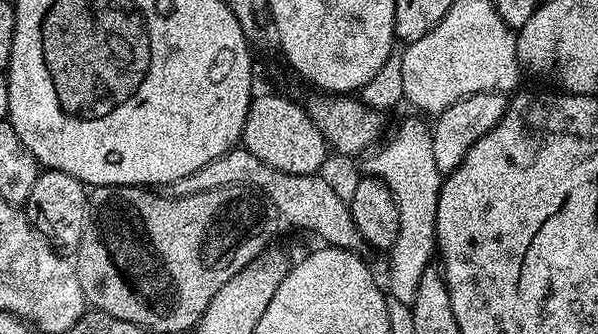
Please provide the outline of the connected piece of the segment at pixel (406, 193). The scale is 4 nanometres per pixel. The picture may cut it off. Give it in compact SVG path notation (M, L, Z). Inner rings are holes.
M416 117L417 119L407 119L405 120L391 135L391 141L384 140L382 144L378 146L366 158L367 167L365 163L365 169L368 174L377 179L381 179L385 183L385 187L389 187L389 191L393 191L393 199L397 199L397 215L401 215L401 231L397 231L397 243L393 243L393 247L389 250L389 256L391 257L387 261L387 285L385 281L386 292L393 298L399 299L401 303L410 306L417 299L417 287L421 284L421 275L425 275L425 271L429 268L432 268L433 265L433 256L436 254L437 246L435 243L435 228L437 227L437 199L439 198L439 192L443 186L444 176L439 173L437 169L436 160L433 159L433 143L431 142L431 129L430 126L427 126L421 121L422 118Z

